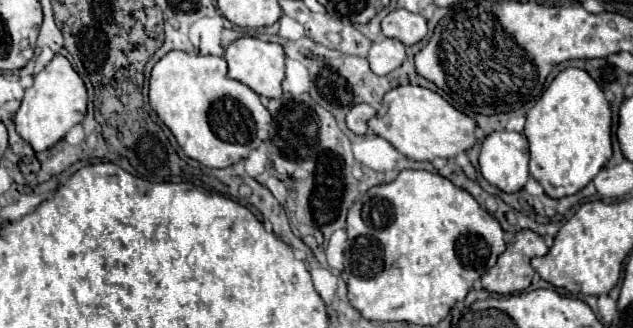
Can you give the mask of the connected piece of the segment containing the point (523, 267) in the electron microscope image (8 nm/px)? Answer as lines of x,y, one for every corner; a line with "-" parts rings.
518,230
508,242
508,248
498,256
498,262
482,276
482,286
492,294
514,294
530,286
534,268
530,260
544,256
548,246
544,238
532,230

